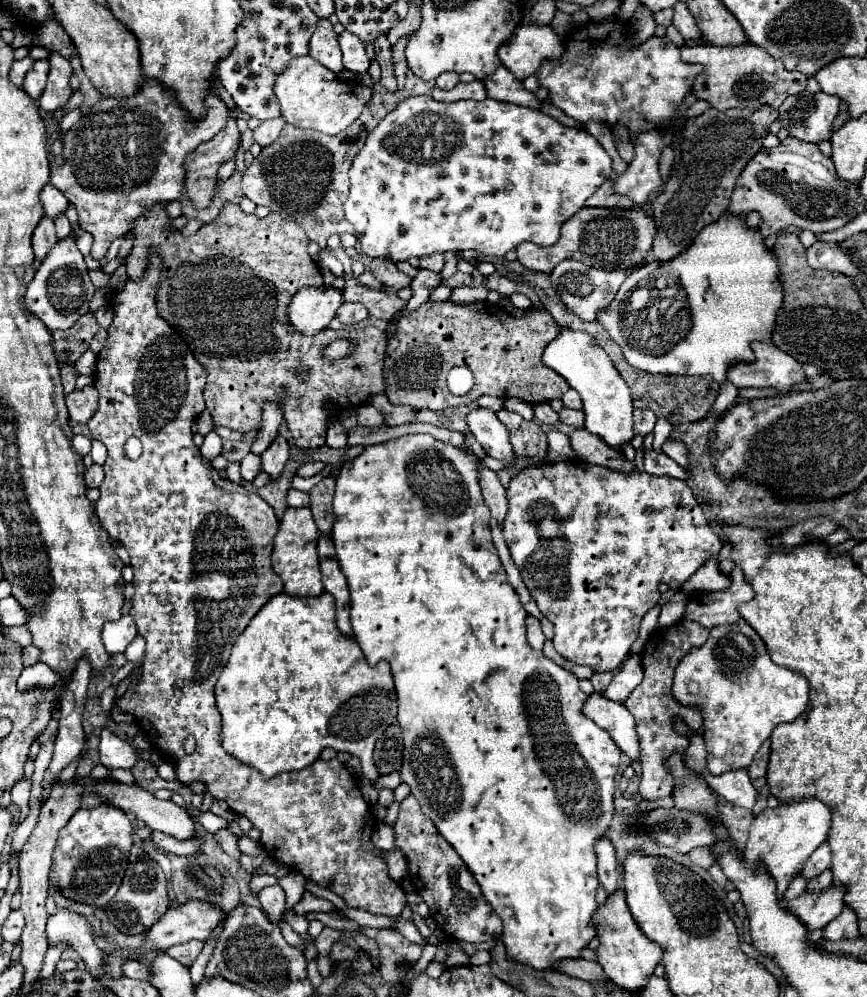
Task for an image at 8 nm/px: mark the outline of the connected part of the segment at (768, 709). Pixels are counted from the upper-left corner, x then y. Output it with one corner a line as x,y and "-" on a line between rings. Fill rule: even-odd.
740,618
736,624
712,628
706,644
692,648
678,662
672,684
672,694
676,696
678,704
698,708
704,716
704,742
708,750
708,770
712,774
748,768
762,742
770,738
772,730
782,722
796,720
806,710
808,692
808,680
800,672
774,664
768,656
762,638
750,628
750,624
744,618

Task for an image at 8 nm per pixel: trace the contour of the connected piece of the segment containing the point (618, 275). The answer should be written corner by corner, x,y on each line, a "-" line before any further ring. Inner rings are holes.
564,260
564,262
560,262
552,270
552,274
550,274
552,284
554,284
554,288
558,288
560,298
564,300
566,308
572,310
582,320
596,320
598,312
606,310
610,306
610,302
614,300
618,288
624,284
626,276
628,274
622,272
622,270
606,272
606,270
598,270
598,268
586,266
582,262
576,262
576,260

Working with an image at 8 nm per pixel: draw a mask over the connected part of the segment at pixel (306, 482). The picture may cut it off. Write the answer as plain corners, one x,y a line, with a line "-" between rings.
316,474
312,478
300,478
300,476
294,476
292,480
292,486
298,488
298,490
304,490
304,492
310,492
314,488
314,484
318,484
322,480
322,474

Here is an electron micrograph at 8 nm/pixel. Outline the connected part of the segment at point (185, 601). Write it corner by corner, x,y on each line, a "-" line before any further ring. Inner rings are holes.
152,252
148,260
144,278
138,282
128,280
124,290
112,296
114,322
108,328
108,340
102,352
98,354
94,374
98,410
88,422
92,438
108,448
108,460
104,464
106,478
100,486
96,516
110,538
118,540
130,554
130,566
134,568
130,616
138,626
138,634
146,640
140,682
128,688
124,696
116,700
116,706
136,722
154,728
144,730
144,734
162,754
174,758
176,776
182,784
202,782
216,800
228,802
232,812
246,816
254,828
260,830
260,844
270,852
270,858
332,888
348,906
370,914
400,916
406,906
406,894
388,876
380,850
370,842
376,820
362,798
358,780
340,760
316,760
304,770
284,772
268,780
256,768
230,756
220,744
220,712
214,702
214,684
228,662
236,638
244,632
256,612
284,588
270,562
280,522
274,510
258,494
220,478
194,446
192,422
206,408
202,398
206,372
194,360
176,330
158,316
154,294
164,261
156,252
-
130,436
136,436
142,442
144,450
138,460
128,460
124,456
124,442
-
188,736
196,738
196,750
192,754
184,752
184,740

